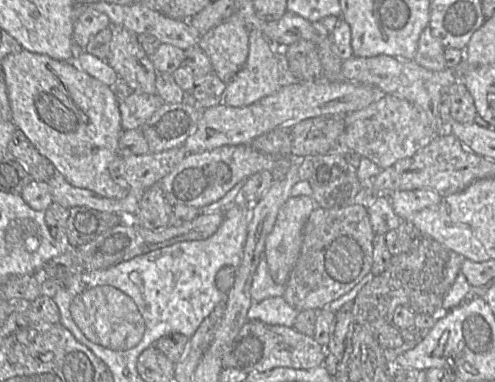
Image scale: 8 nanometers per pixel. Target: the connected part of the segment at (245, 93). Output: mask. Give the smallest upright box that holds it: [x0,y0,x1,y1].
[222,28,280,107]

